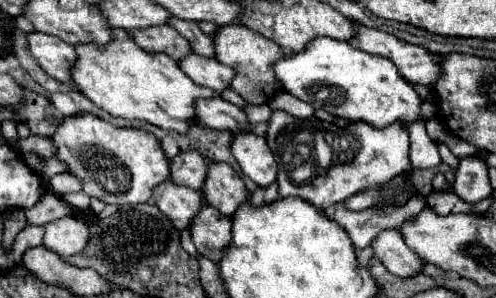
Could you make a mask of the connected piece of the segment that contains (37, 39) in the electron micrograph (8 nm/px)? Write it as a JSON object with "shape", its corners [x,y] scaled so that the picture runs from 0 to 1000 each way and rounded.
{"shape":[[[56,107],[52,134],[65,195],[77,208],[77,221],[89,242],[121,275],[141,282],[141,228],[153,201],[149,154],[133,148],[113,121],[85,114],[85,107]]]}

